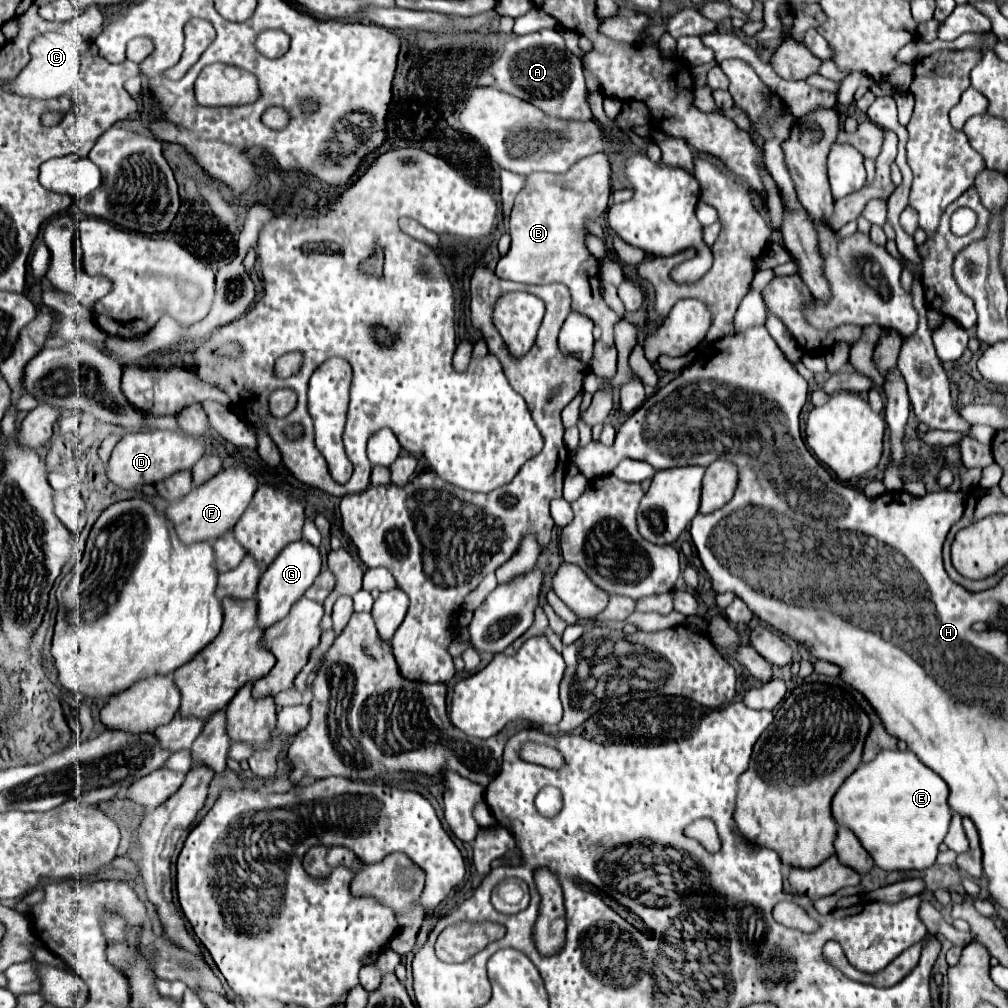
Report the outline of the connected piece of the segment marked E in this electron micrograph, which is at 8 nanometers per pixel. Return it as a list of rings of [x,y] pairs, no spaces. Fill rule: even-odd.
[[[884,750],[872,762],[858,766],[856,772],[846,778],[846,782],[840,786],[832,800],[832,816],[836,816],[838,826],[846,826],[856,834],[860,844],[882,870],[924,870],[936,862],[938,846],[948,832],[952,812],[946,804],[946,798],[946,782],[928,766],[924,766],[914,756],[914,752]]]

